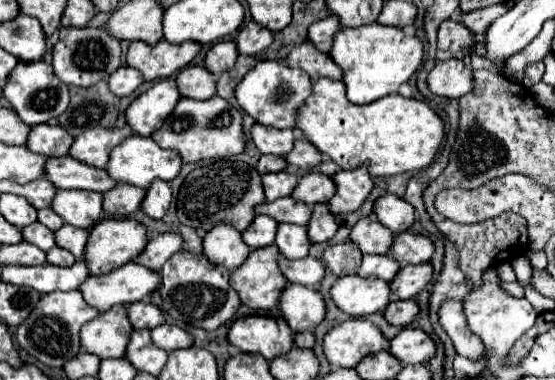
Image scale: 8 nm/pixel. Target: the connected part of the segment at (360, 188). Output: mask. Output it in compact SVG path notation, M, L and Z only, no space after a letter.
M361 165L353 171L339 171L333 175L333 179L337 185L337 193L329 203L329 211L333 215L357 211L373 189L373 179L367 171L367 165Z

